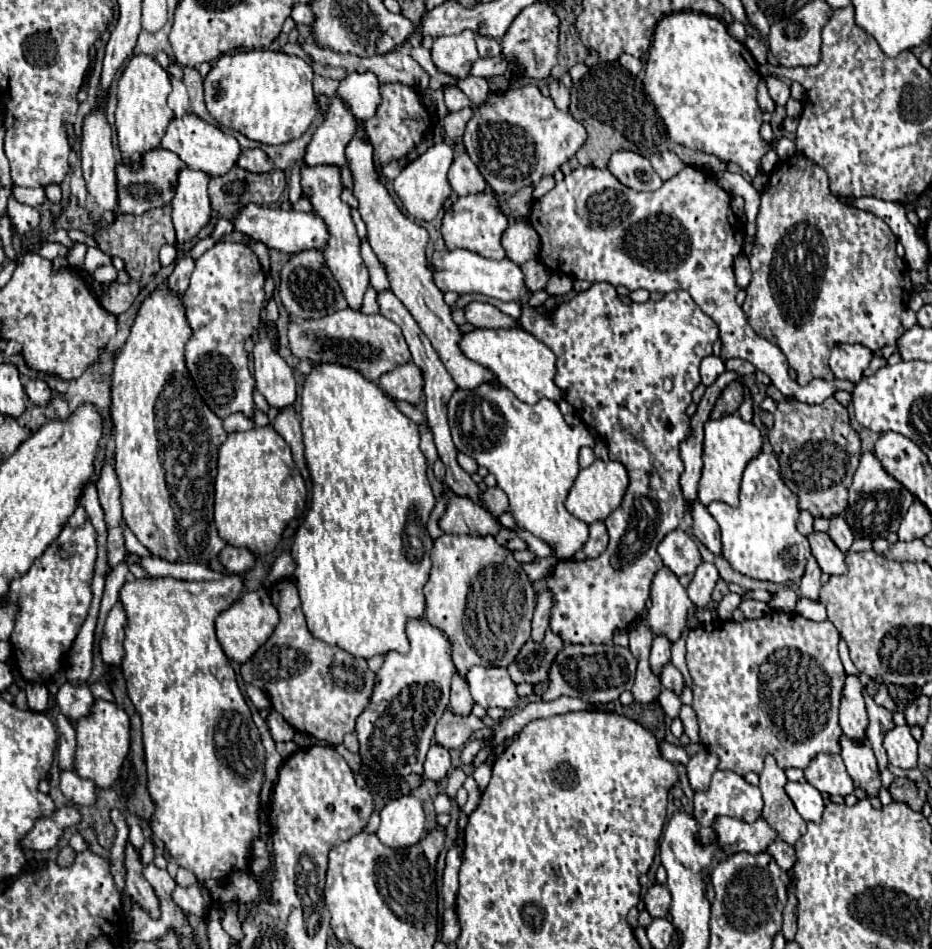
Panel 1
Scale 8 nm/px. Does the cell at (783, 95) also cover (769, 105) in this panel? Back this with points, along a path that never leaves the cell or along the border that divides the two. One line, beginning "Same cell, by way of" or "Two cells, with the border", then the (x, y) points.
Two cells, with the border (764, 77), (764, 79), (766, 80), (766, 85), (769, 94), (771, 95), (771, 98), (773, 99), (773, 102), (775, 102), (776, 106)

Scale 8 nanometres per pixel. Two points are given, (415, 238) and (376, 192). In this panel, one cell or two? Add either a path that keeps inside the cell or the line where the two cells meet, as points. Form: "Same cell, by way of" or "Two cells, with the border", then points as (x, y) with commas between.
Same cell, by way of (394, 217)

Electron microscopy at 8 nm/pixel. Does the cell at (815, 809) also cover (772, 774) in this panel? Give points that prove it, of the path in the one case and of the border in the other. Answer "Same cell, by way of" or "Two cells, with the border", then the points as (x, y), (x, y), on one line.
Two cells, with the border (788, 781), (785, 786), (785, 792), (789, 795), (797, 812), (806, 823)

